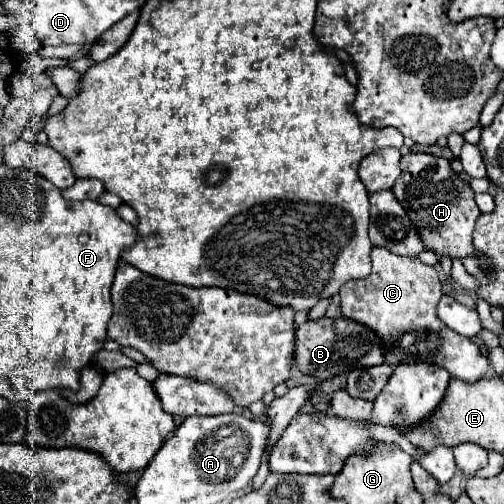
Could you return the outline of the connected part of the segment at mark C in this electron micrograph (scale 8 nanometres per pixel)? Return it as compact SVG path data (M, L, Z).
M374 247L372 249L372 273L366 279L348 281L340 289L340 299L342 299L340 305L342 305L342 313L346 319L362 323L364 327L368 327L370 331L374 331L380 337L382 349L384 349L384 363L388 363L388 365L414 363L414 357L418 357L418 361L434 363L434 365L448 369L448 373L452 377L462 379L462 381L484 379L488 365L490 365L488 359L478 351L478 347L468 337L452 331L436 315L438 301L442 299L440 287L442 287L442 283L440 283L436 267L422 263L418 257L394 255L392 251L388 251L384 247Z

